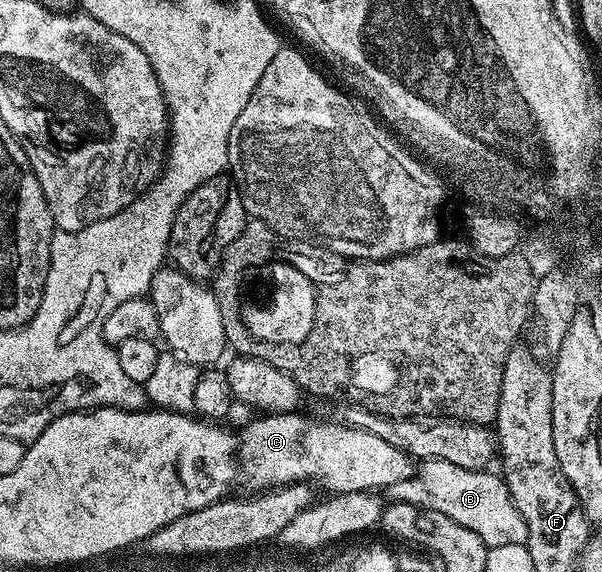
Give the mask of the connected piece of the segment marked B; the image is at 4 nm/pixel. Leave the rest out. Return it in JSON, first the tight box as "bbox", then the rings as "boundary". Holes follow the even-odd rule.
{"bbox":[414,459,527,549],"boundary":[[[440,459],[425,460],[417,467],[415,475],[418,484],[430,484],[430,488],[422,488],[422,500],[414,496],[414,505],[446,514],[473,533],[480,534],[481,540],[490,549],[525,544],[527,527],[524,518],[511,500],[506,481],[501,475],[492,473],[490,470],[470,471]],[[426,492],[434,492],[434,496],[426,496]]]}

